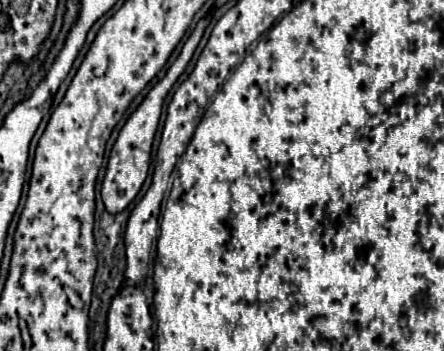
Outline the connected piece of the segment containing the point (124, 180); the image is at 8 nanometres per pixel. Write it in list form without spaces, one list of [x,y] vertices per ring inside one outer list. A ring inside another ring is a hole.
[[[209,17],[202,18],[194,30],[191,33],[191,37],[185,41],[183,45],[183,51],[181,55],[175,59],[175,63],[167,69],[167,75],[157,83],[153,85],[153,89],[147,93],[147,97],[143,99],[143,103],[131,113],[131,117],[127,119],[127,123],[123,125],[123,129],[119,131],[119,137],[109,153],[109,161],[107,161],[107,171],[105,171],[105,179],[103,179],[103,187],[101,187],[101,197],[103,197],[103,203],[107,207],[109,213],[119,213],[123,211],[133,199],[135,195],[139,193],[145,177],[147,177],[147,171],[149,171],[149,163],[151,163],[151,147],[153,147],[153,137],[155,137],[155,131],[157,131],[157,125],[159,125],[159,119],[161,119],[161,107],[163,107],[163,99],[165,95],[169,93],[169,89],[173,87],[173,83],[179,79],[179,75],[185,71],[187,63],[191,61],[201,37],[210,23]]]

